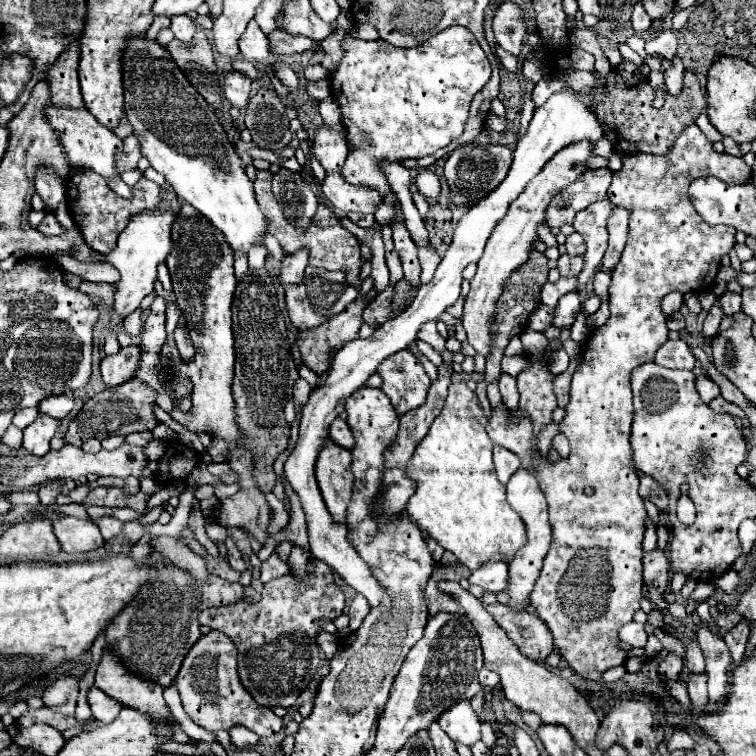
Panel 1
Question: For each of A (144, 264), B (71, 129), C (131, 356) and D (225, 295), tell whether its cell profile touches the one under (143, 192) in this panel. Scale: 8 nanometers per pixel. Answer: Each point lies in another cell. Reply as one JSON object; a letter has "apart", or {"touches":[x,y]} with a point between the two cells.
{"A":{"touches":[130,219]},"B":{"touches":[91,171]},"C":"apart","D":"apart"}

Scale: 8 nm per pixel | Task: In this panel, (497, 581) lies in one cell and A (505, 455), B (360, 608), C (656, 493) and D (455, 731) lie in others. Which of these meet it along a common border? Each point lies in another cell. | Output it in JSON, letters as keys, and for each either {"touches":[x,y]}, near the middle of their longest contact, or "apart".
{"A":"apart","B":"apart","C":"apart","D":"apart"}

